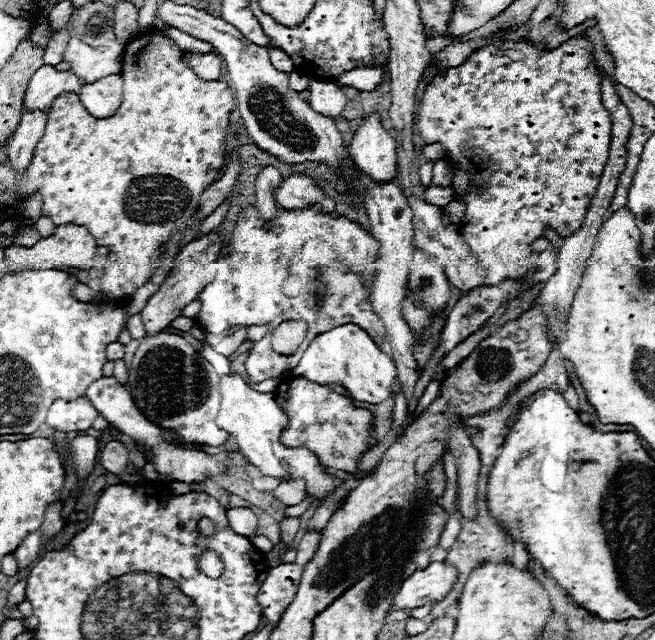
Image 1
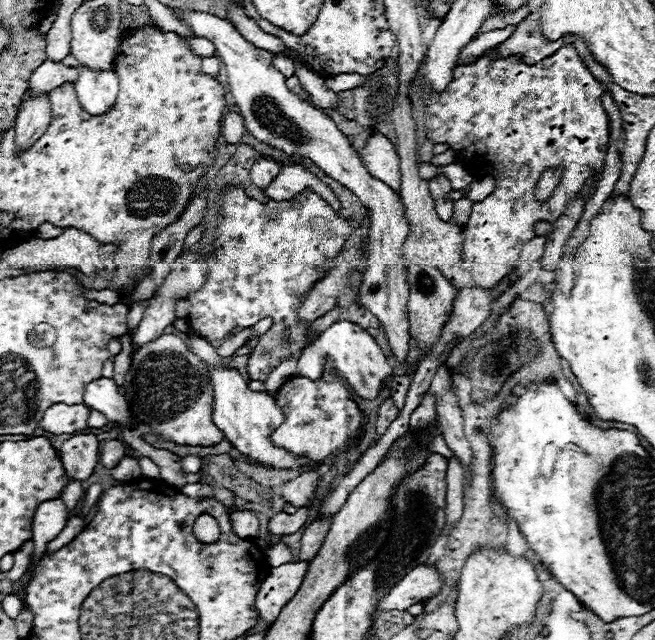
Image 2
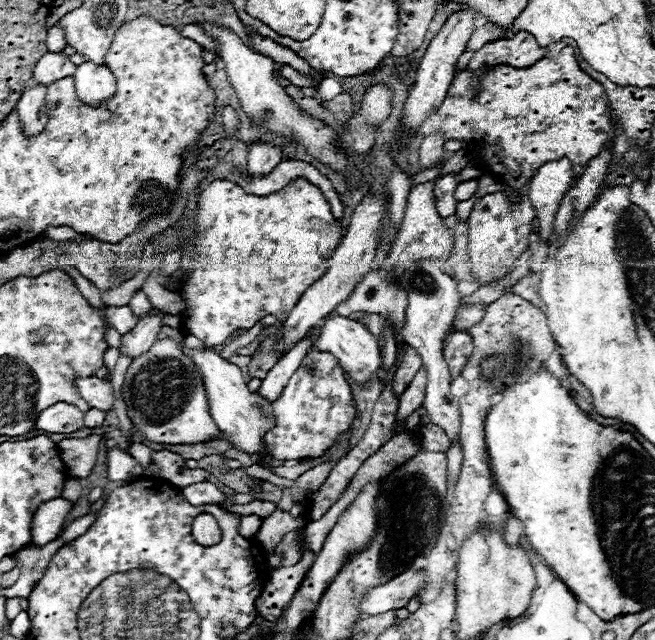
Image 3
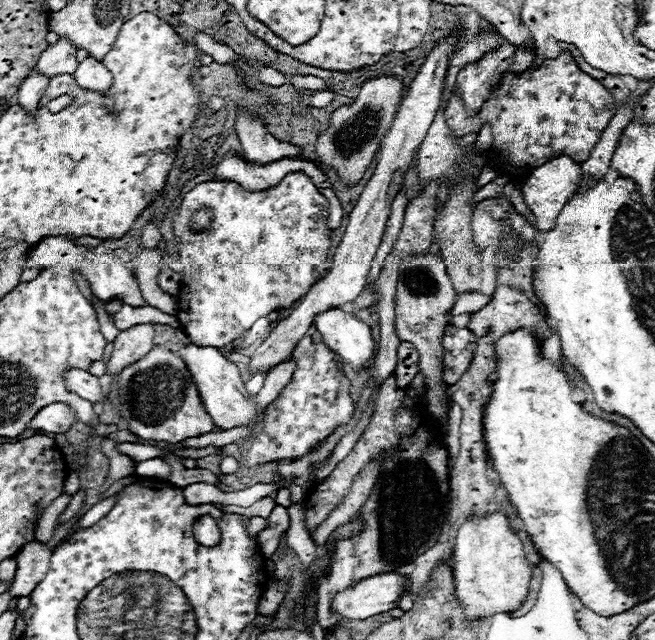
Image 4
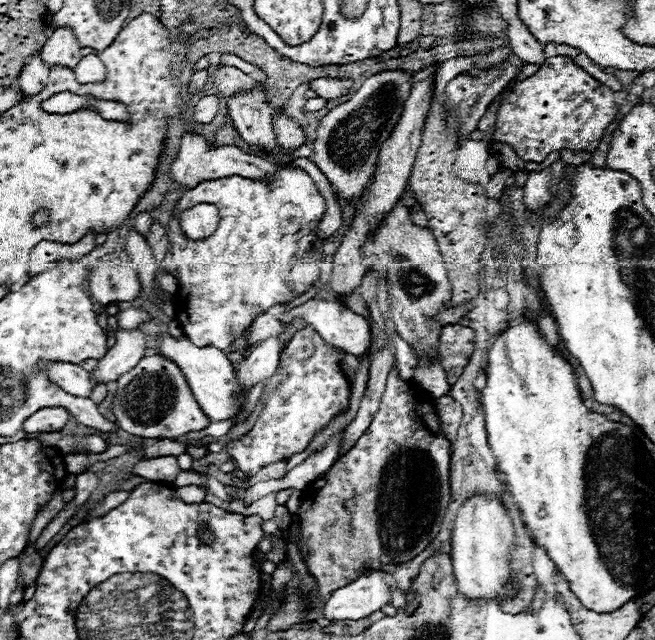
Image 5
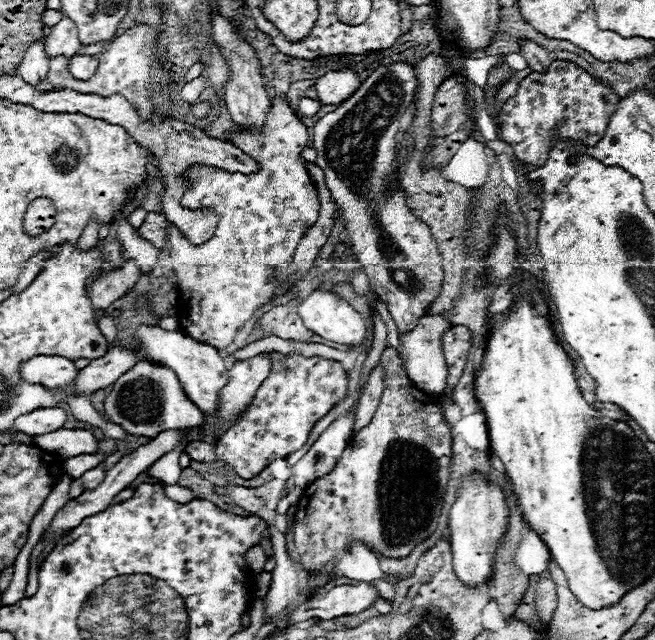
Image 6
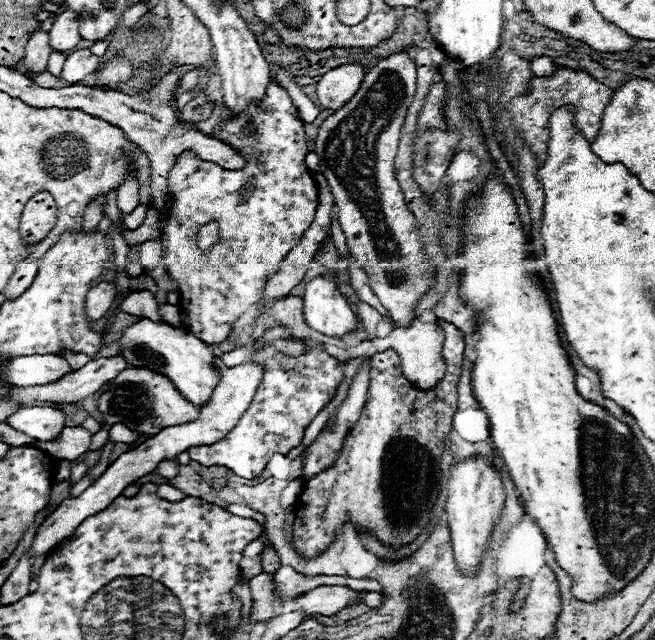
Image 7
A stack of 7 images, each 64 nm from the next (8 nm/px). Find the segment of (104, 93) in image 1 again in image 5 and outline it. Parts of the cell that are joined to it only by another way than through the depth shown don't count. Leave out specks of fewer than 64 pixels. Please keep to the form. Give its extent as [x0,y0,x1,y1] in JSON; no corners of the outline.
[74,54,106,84]

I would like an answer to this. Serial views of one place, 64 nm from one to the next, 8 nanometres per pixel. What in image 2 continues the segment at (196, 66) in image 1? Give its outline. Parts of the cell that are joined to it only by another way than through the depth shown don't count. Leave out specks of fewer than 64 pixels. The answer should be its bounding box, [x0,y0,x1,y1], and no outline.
[202,56,220,78]

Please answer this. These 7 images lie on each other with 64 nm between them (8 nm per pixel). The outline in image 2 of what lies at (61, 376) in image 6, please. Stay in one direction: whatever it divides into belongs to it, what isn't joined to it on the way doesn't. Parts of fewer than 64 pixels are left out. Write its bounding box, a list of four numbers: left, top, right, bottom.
[84,378,138,428]

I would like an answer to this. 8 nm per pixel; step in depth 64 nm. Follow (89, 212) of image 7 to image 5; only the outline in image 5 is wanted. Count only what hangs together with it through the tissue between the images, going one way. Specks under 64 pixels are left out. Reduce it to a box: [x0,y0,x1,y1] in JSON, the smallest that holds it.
[28,234,94,276]

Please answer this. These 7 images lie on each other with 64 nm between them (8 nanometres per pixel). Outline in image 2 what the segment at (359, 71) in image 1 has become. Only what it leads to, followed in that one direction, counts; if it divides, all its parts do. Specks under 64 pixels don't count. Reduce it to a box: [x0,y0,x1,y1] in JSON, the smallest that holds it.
[326,74,366,92]

